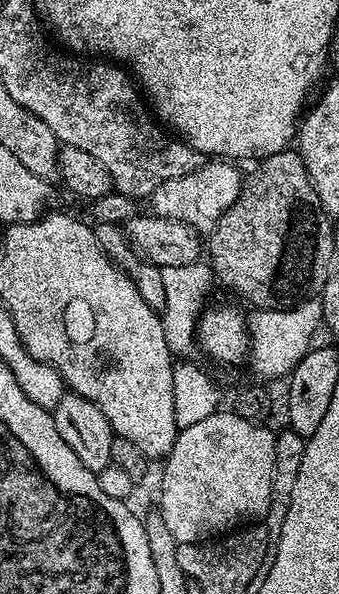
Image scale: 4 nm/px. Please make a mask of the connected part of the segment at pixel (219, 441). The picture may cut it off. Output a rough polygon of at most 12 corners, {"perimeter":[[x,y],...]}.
{"perimeter":[[234,412],[180,429],[157,513],[203,544],[270,515],[275,434]]}

